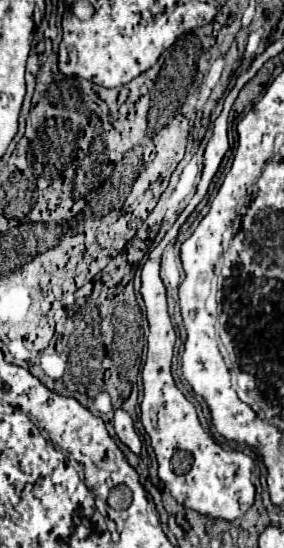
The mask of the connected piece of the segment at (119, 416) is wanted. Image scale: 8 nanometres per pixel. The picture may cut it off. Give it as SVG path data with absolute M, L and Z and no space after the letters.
M116 409L114 413L114 431L118 435L118 439L122 443L126 443L126 447L130 447L134 453L140 453L140 439L134 431L134 423L132 423L132 417L124 411L124 409Z

